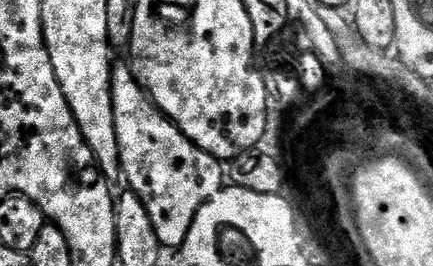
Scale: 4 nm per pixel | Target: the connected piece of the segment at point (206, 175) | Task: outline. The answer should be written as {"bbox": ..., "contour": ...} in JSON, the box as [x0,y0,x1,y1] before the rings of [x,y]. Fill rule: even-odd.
{"bbox":[112,64,224,249],"contour":[[[129,64],[113,68],[112,97],[123,178],[143,201],[160,245],[177,249],[189,234],[197,211],[224,187],[223,162],[194,145],[156,108]]]}

